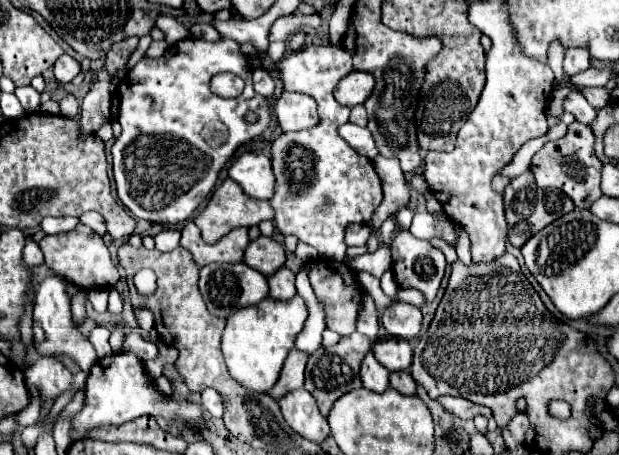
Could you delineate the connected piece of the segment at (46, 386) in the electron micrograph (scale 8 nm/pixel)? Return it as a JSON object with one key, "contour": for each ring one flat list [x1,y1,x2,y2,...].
{"contour":[[43,356,29,370,25,370,25,380,27,380,29,388,31,386,39,388,41,398,45,402,51,402,53,398,57,398,65,390,69,390,73,384,83,388,87,374,79,372,73,376,57,356]]}

